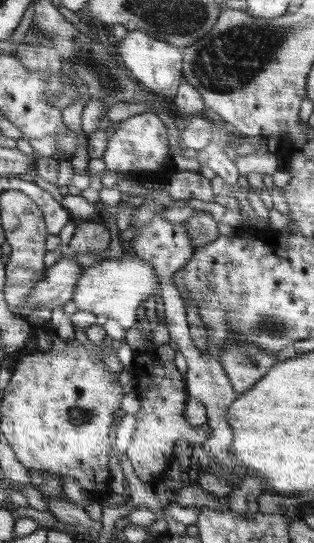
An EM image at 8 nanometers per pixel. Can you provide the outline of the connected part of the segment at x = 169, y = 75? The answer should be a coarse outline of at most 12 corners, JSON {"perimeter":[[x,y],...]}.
{"perimeter":[[129,31],[120,63],[145,89],[172,99],[182,50]]}

